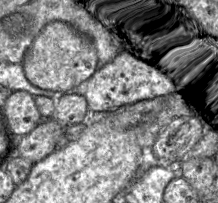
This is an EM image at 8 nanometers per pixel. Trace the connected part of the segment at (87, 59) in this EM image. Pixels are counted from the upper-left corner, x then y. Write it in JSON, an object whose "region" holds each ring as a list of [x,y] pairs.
{"region":[[[62,21],[48,23],[37,35],[22,62],[27,79],[35,86],[56,92],[71,92],[99,68],[91,39]]]}

